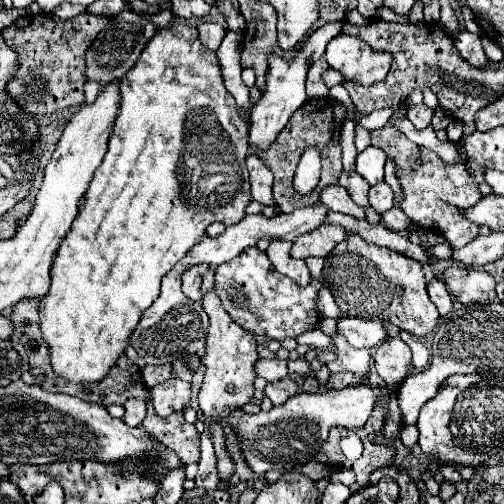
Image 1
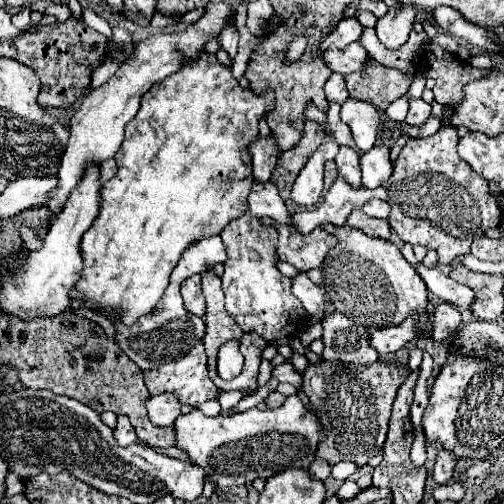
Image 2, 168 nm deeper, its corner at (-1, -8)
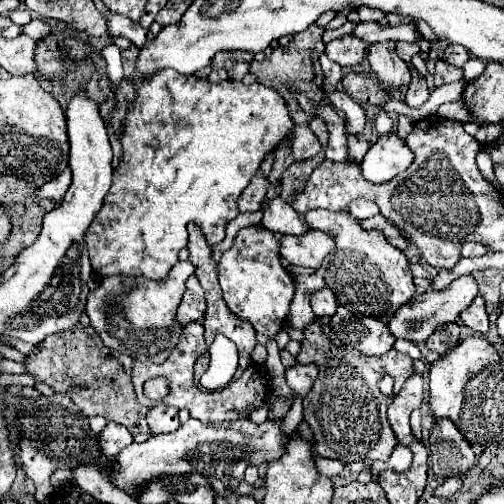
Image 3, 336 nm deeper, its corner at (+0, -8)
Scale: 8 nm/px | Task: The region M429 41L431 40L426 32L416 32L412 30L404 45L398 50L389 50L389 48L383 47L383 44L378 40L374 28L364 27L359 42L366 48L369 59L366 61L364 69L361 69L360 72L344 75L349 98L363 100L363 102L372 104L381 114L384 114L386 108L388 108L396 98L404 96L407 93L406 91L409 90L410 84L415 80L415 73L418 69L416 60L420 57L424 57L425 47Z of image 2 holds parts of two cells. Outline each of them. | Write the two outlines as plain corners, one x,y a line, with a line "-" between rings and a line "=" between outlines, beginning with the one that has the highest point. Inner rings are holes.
364,27
360,44
366,48
369,59
375,61
385,68
392,68
402,72
402,74
412,75
417,72
416,60
424,57
425,47
430,38
426,32
416,32
412,30
409,38
398,50
389,50
383,47
376,35
374,28
=
371,59
366,61
360,72
344,75
349,98
372,104
381,114
396,98
407,93
414,80
415,74
402,74

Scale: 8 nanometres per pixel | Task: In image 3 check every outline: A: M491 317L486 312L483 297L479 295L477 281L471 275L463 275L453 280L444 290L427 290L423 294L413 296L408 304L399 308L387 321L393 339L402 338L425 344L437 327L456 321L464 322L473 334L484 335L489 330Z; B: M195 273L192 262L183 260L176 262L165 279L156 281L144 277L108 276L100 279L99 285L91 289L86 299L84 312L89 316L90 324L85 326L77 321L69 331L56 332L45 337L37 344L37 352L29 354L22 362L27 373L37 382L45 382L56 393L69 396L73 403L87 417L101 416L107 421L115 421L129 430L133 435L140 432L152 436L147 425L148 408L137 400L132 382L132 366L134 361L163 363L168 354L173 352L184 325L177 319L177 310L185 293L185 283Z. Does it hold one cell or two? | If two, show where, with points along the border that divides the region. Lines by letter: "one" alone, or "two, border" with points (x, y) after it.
A: two, border (478, 295), (459, 314), (459, 320)
B: two, border (91, 323), (97, 335), (106, 345), (123, 352), (134, 360)

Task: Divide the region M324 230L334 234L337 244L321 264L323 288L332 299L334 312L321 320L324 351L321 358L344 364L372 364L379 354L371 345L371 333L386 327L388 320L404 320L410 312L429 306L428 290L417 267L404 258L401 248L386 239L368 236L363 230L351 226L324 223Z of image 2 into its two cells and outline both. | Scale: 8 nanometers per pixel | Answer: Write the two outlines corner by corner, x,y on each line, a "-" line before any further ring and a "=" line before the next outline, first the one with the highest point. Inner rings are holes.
324,223
324,230
334,234
337,244
325,256
321,264
323,288
332,299
335,310
365,324
373,332
386,327
388,320
404,320
410,312
429,306
428,290
417,267
404,258
401,248
386,239
368,236
363,230
351,226
=
334,310
321,320
324,351
321,358
327,361
341,361
344,364
372,364
379,360
379,354
371,345
371,331
365,324
344,316

